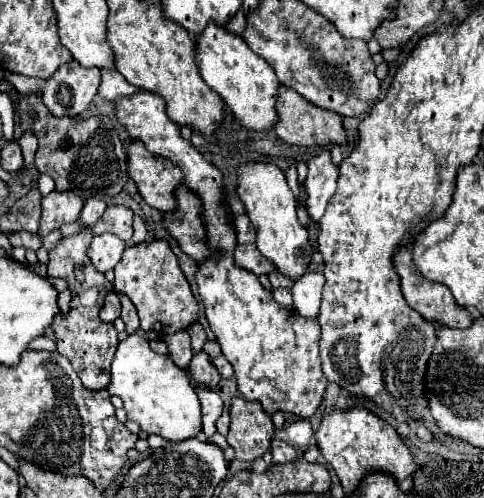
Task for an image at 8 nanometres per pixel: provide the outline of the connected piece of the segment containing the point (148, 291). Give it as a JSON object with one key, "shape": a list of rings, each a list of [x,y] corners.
{"shape":[[[150,239],[140,245],[126,247],[114,273],[114,287],[118,287],[118,293],[124,293],[134,303],[142,331],[168,335],[186,329],[198,319],[198,303],[166,239]]]}

